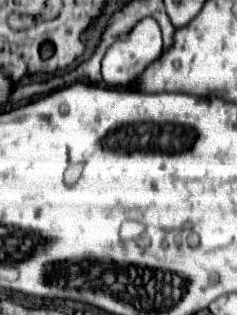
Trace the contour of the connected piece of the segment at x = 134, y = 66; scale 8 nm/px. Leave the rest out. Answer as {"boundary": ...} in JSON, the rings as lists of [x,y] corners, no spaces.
{"boundary":[[[143,19],[127,37],[121,37],[103,59],[103,81],[111,87],[127,87],[151,61],[163,53],[161,29],[155,19]]]}

